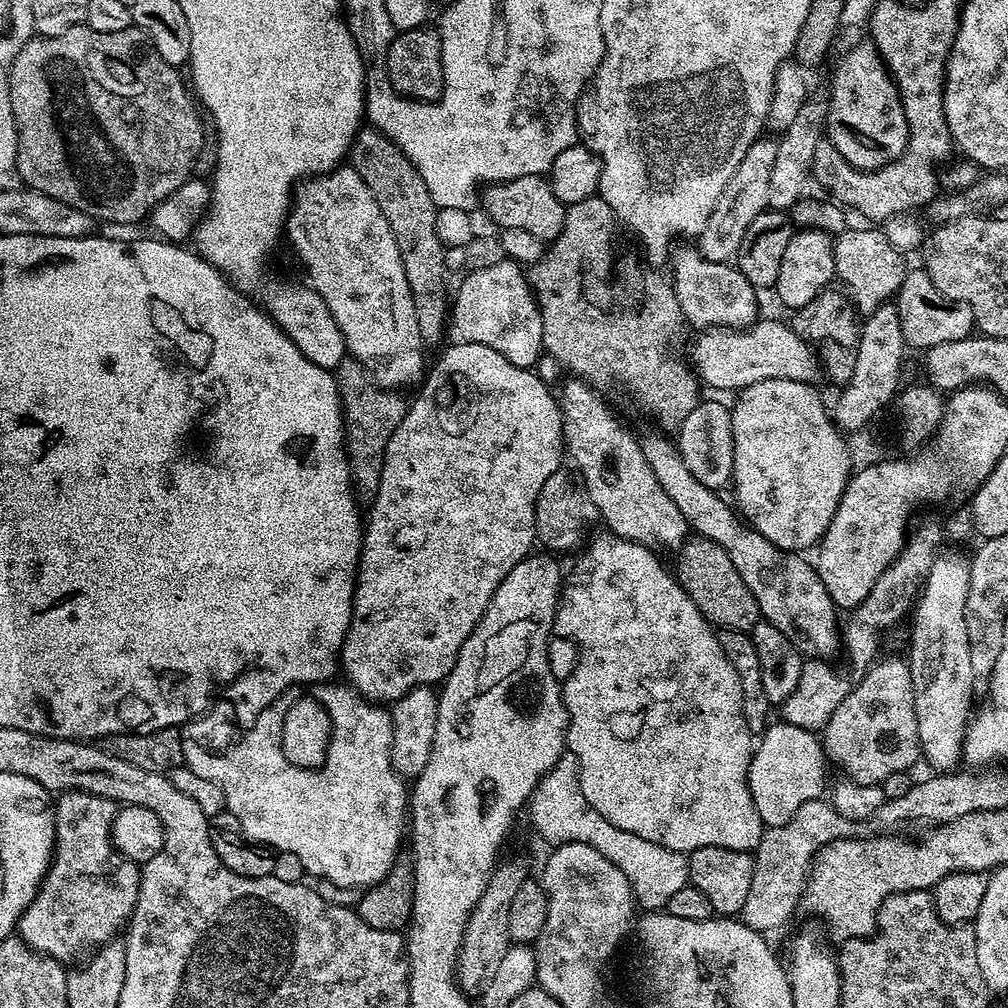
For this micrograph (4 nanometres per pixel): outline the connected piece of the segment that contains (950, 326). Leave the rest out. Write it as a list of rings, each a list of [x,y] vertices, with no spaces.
[[[923,270],[909,271],[904,277],[900,291],[894,297],[898,310],[898,322],[902,322],[902,338],[909,349],[927,350],[938,346],[938,342],[958,342],[973,335],[972,311],[966,302],[954,302],[934,286],[934,282]]]

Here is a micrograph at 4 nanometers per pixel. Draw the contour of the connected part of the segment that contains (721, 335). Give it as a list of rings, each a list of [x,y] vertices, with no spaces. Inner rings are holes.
[[[764,318],[757,319],[756,323],[751,324],[748,328],[705,328],[699,333],[700,336],[696,341],[691,341],[690,344],[690,364],[694,369],[701,385],[708,388],[721,388],[722,390],[730,390],[735,393],[746,386],[754,386],[754,382],[766,382],[770,378],[786,378],[790,382],[802,382],[803,384],[815,385],[816,379],[821,379],[822,365],[818,359],[817,353],[814,351],[813,345],[809,341],[803,340],[802,337],[793,330],[791,323],[780,320],[764,320]]]

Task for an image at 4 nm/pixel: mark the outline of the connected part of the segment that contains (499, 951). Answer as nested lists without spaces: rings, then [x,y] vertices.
[[[516,856],[513,860],[501,859],[486,882],[486,890],[482,890],[482,898],[478,898],[478,902],[469,912],[468,925],[456,959],[456,980],[465,996],[479,997],[494,978],[498,965],[502,963],[502,957],[512,944],[510,906],[514,906],[514,898],[518,895],[518,890],[522,890],[524,881],[529,879],[529,876],[528,864],[522,857]]]

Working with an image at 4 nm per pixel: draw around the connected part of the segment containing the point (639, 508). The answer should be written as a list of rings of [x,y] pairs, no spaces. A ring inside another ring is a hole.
[[[568,376],[559,392],[560,413],[564,446],[570,460],[576,463],[582,487],[589,492],[590,500],[597,507],[597,514],[607,531],[644,544],[647,548],[678,550],[689,539],[690,529],[686,518],[650,470],[646,454],[642,454],[640,440],[624,429],[624,424],[608,409],[599,397],[599,391],[580,377]]]

